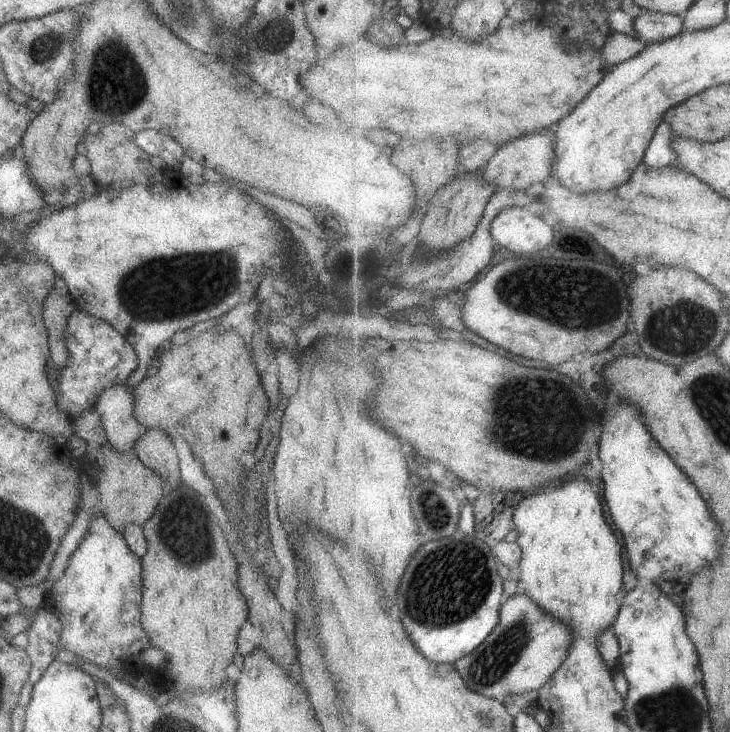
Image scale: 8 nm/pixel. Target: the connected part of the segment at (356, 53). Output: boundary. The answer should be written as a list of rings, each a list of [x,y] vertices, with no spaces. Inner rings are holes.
[[[539,16],[499,27],[495,34],[485,36],[479,42],[457,35],[447,38],[437,34],[425,42],[386,47],[377,44],[372,36],[365,37],[361,42],[353,40],[335,52],[326,52],[307,72],[299,72],[297,78],[301,88],[305,84],[307,96],[317,102],[321,100],[321,104],[333,112],[337,110],[337,118],[345,126],[361,126],[365,130],[383,126],[407,138],[413,134],[413,138],[420,141],[452,142],[458,147],[478,138],[489,138],[501,147],[521,136],[541,132],[543,128],[555,128],[612,71],[612,66],[601,59],[602,48],[595,44],[583,42],[577,52],[567,52],[555,25]]]

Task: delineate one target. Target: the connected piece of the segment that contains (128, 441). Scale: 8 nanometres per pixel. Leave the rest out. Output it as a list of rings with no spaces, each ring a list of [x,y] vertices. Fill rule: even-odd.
[[[125,385],[103,388],[94,409],[101,418],[109,446],[117,452],[133,451],[133,442],[145,434],[146,428],[133,416],[133,398]]]

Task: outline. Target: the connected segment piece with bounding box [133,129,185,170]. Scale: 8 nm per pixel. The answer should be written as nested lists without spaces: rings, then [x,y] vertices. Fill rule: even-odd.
[[[147,129],[134,133],[133,140],[150,157],[159,156],[173,170],[181,168],[181,160],[185,158],[185,154],[183,148],[171,136],[159,130]]]

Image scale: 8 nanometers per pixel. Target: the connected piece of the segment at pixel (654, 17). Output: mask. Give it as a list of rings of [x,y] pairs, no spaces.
[[[645,11],[635,19],[635,30],[645,43],[667,42],[685,29],[684,15]]]

